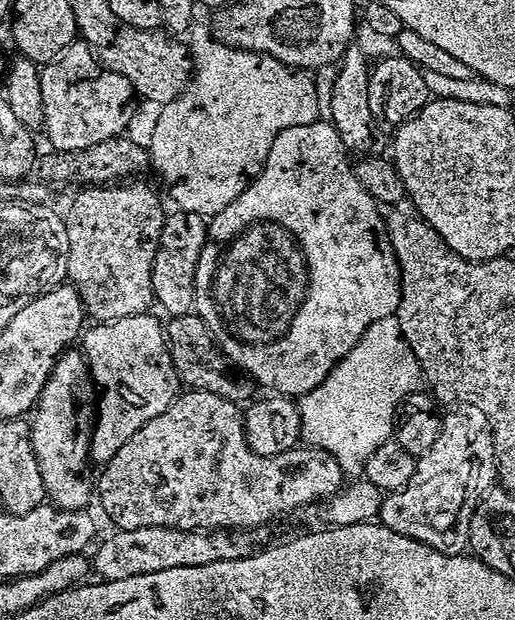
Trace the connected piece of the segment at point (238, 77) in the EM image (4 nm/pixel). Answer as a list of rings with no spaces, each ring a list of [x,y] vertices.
[[[196,21],[189,31],[190,38],[189,53],[193,63],[191,81],[172,102],[162,103],[158,107],[159,115],[155,118],[149,141],[150,169],[159,173],[178,209],[190,214],[219,216],[259,175],[269,156],[269,148],[273,148],[273,140],[277,140],[281,131],[294,131],[295,126],[307,126],[315,117],[320,117],[317,82],[311,79],[314,77],[310,73],[292,70],[268,54],[226,46],[213,33],[210,21]]]

